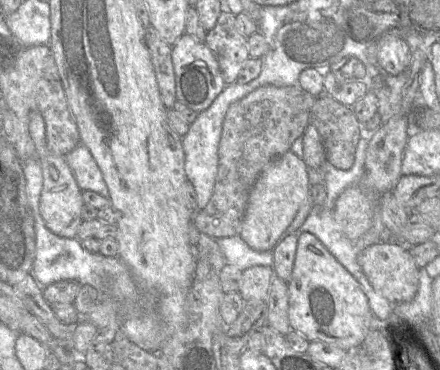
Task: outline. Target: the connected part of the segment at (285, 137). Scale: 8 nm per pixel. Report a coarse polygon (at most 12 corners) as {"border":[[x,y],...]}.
{"border":[[298,85],[228,108],[218,171],[192,227],[239,234],[260,174],[310,124]]}

